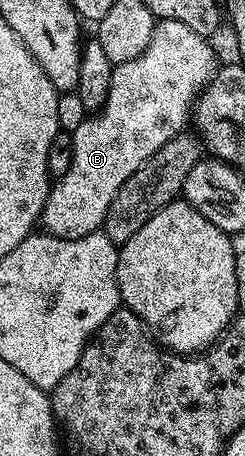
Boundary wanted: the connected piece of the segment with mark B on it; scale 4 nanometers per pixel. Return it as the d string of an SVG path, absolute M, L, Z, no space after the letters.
M158 19L150 40L146 42L146 48L132 61L124 61L114 67L108 101L100 114L88 117L69 136L70 164L63 175L53 180L40 214L40 227L42 225L41 230L45 234L61 239L79 239L103 226L108 207L124 181L169 139L178 137L183 130L181 127L191 118L192 108L200 92L216 71L210 42L209 38L188 29L184 21Z

